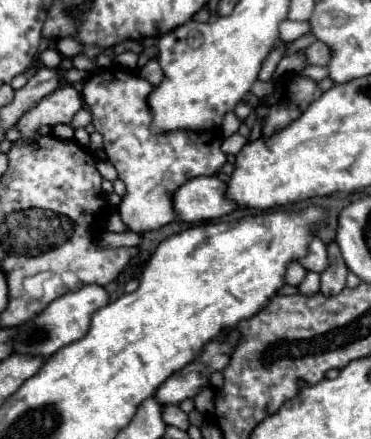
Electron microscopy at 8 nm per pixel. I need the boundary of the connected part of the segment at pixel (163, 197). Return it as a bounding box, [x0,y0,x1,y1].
[83,68,227,232]

